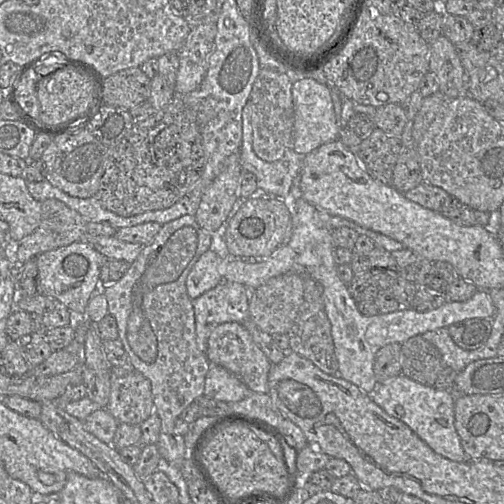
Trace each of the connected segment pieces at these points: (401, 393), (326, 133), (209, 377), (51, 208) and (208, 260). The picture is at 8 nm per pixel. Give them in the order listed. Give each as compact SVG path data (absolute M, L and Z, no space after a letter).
M400 374L390 381L379 384L372 393L373 401L390 416L405 423L434 452L455 461L472 460L464 451L455 428L455 398L453 391L425 386Z
M312 78L293 79L292 100L294 105L293 148L306 155L321 145L339 137L338 125L333 108L330 86Z
M211 364L206 374L204 396L226 403L245 399L251 391L238 377L227 369Z
M46 199L41 202L41 221L38 228L32 234L20 240L12 249L13 262L22 265L44 252L78 242L81 237L113 236L116 231L107 223L91 221L57 199Z
M211 249L202 254L186 280L187 293L191 300L215 288L223 281L221 273L215 270L215 262L223 260Z

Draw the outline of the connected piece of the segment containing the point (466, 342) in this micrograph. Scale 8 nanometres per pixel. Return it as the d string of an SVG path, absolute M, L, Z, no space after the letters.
M468 319L455 323L448 328L453 341L464 350L476 350L488 341L491 330L491 319Z

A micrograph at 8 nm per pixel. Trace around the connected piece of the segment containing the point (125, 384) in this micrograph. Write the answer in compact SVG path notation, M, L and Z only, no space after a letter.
M135 370L113 379L105 409L119 424L140 425L145 422L154 412L150 381Z

